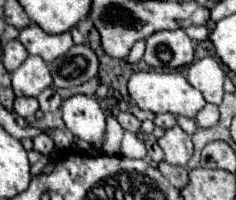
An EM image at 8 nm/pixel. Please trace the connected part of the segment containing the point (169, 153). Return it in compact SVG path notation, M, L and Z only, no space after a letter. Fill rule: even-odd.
M180 126L166 130L164 136L158 140L158 144L164 150L164 160L172 166L186 166L194 152L192 138Z

